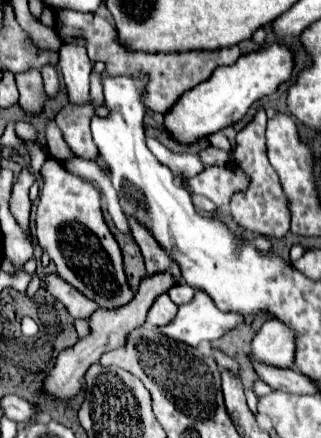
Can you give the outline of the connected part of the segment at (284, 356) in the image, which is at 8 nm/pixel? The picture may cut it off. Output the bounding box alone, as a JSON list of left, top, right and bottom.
[248,320,294,368]

